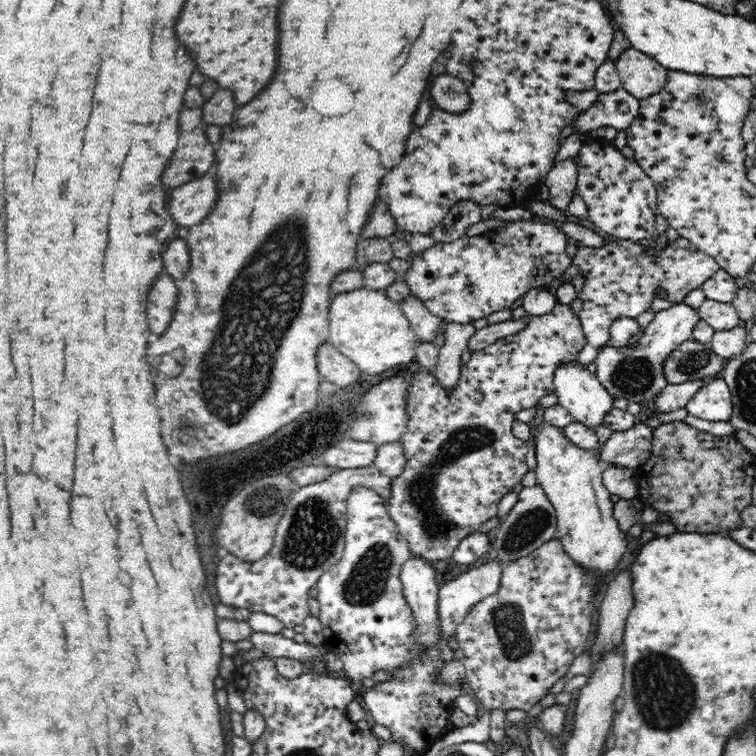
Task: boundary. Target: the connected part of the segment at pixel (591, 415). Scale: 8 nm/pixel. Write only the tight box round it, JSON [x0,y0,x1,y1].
[553,360,613,428]

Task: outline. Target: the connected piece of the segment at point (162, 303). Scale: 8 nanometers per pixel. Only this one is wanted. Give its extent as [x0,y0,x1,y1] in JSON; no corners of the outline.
[147,273,178,335]

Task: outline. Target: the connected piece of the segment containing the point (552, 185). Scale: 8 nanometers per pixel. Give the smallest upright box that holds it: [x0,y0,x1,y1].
[544,158,578,209]

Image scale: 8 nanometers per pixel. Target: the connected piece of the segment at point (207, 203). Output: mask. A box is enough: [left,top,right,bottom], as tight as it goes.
[168,170,218,227]

